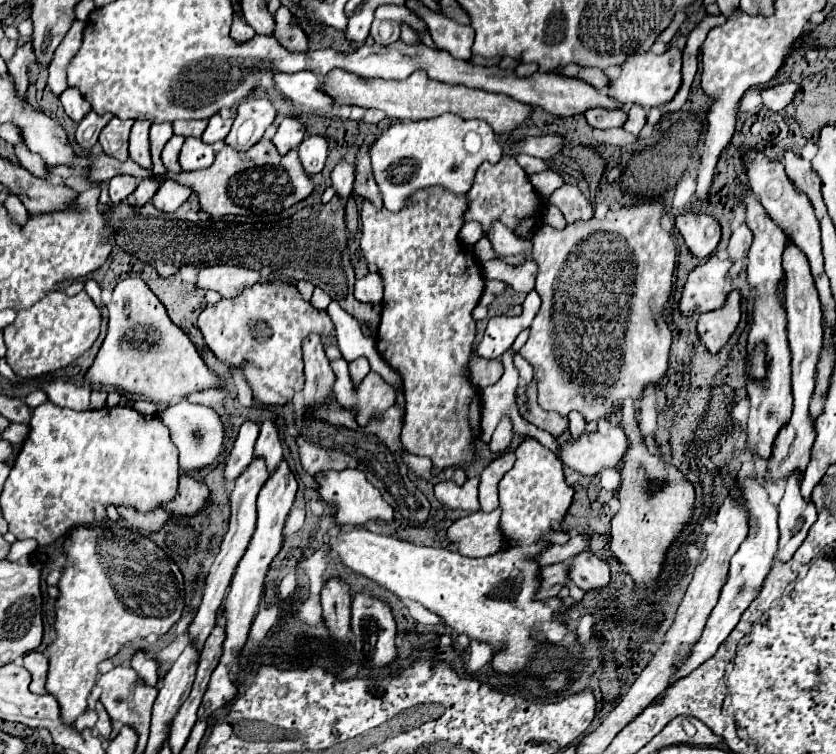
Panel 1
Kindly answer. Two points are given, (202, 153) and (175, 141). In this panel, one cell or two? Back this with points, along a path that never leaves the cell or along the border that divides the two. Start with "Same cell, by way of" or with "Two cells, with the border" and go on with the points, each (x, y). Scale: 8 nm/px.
Two cells, with the border (181, 171), (179, 155), (182, 146), (184, 145), (185, 139)

